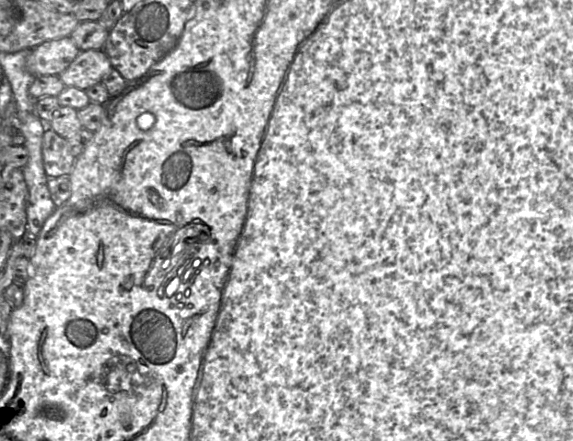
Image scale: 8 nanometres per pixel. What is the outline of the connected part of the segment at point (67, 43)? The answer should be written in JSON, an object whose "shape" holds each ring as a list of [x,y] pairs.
{"shape":[[[71,37],[45,41],[31,49],[26,69],[34,76],[59,75],[79,53]]]}

